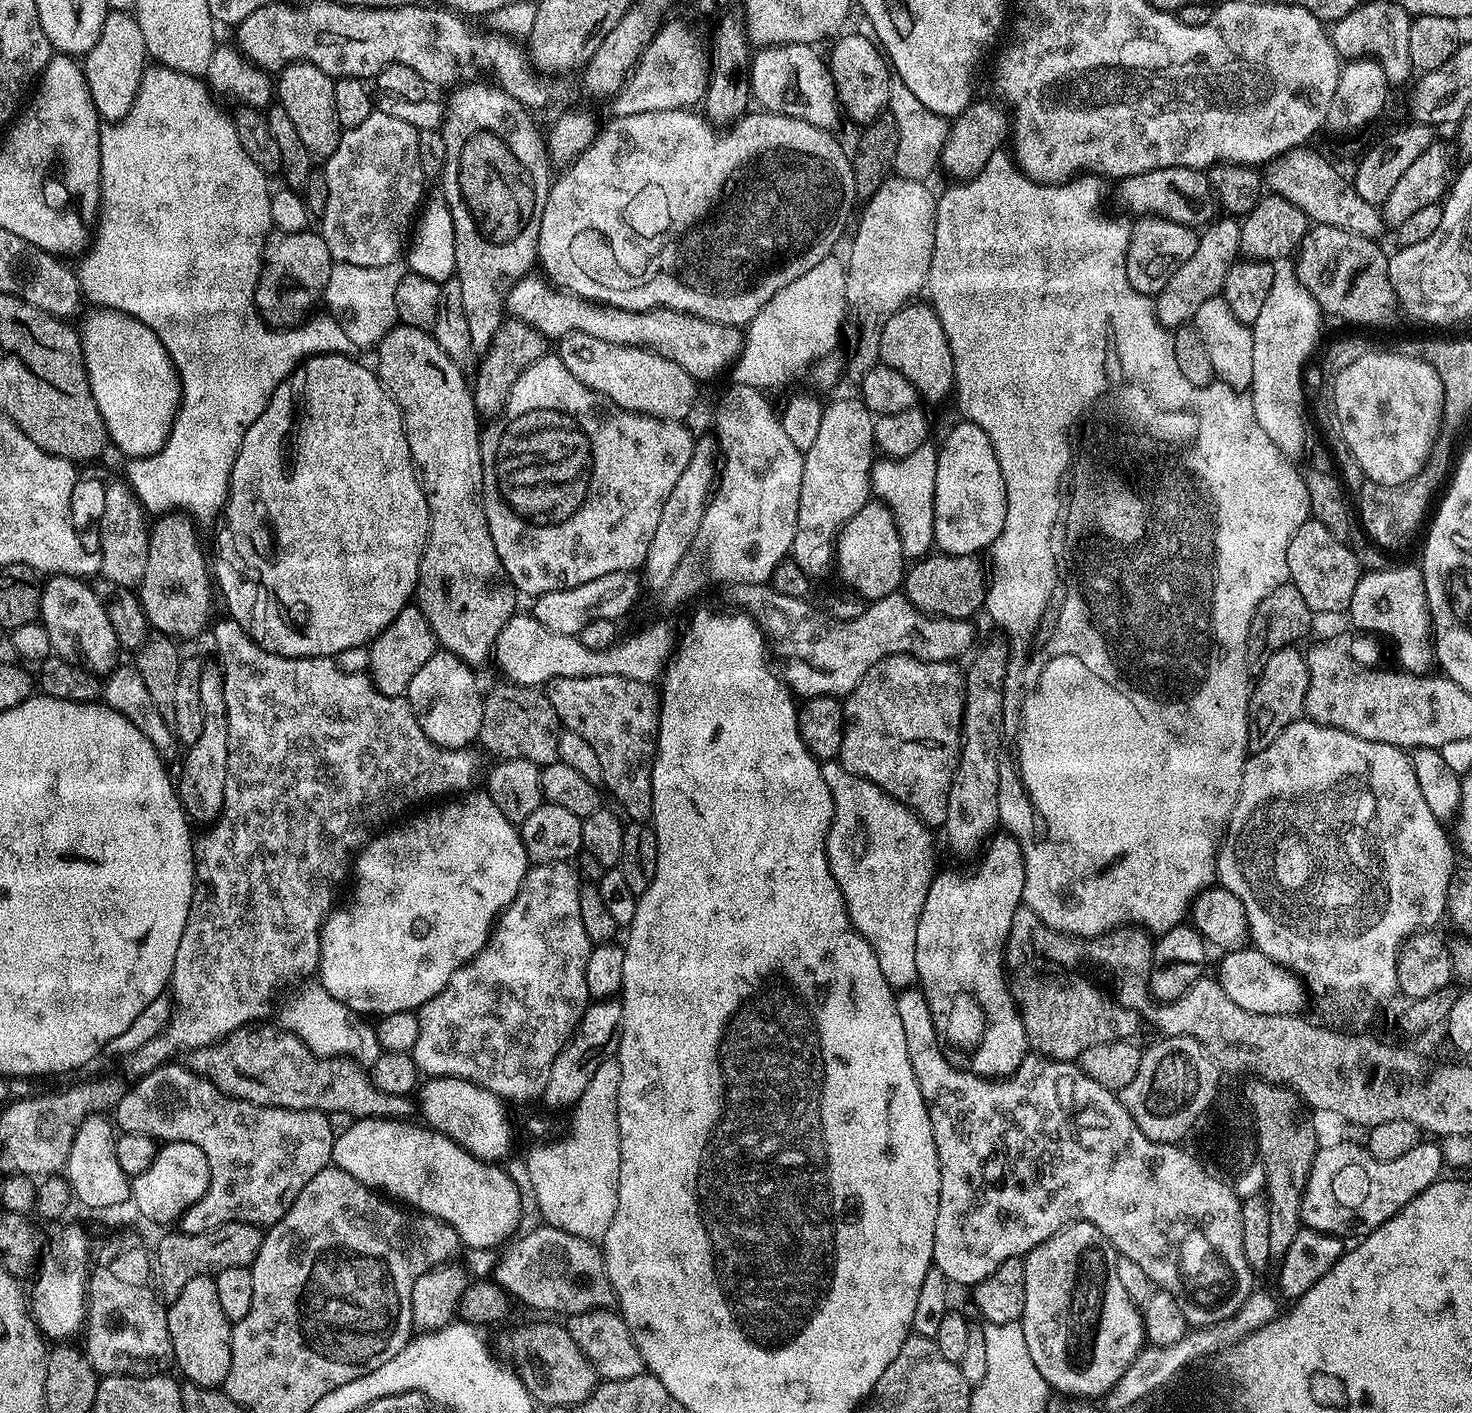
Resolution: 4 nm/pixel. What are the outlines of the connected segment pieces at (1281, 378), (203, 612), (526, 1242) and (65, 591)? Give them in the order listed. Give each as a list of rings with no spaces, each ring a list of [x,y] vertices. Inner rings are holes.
[[[1288,258],[1275,261],[1274,282],[1270,286],[1270,295],[1262,305],[1258,318],[1250,326],[1254,338],[1254,378],[1250,395],[1254,406],[1254,418],[1258,418],[1258,426],[1266,430],[1268,443],[1273,444],[1285,458],[1302,455],[1304,443],[1308,440],[1308,420],[1304,417],[1304,384],[1300,379],[1304,374],[1306,376],[1304,363],[1316,348],[1316,339],[1320,336],[1320,319],[1322,313],[1318,302],[1300,281],[1295,263]]]
[[[164,514],[157,520],[160,521],[151,525],[148,534],[146,574],[138,585],[140,605],[157,633],[173,638],[196,636],[209,627],[214,582],[206,568],[195,525],[180,514]]]
[[[547,1226],[539,1227],[533,1232],[526,1233],[524,1237],[521,1235],[519,1238],[513,1239],[499,1253],[501,1256],[498,1256],[495,1261],[490,1273],[491,1279],[502,1285],[513,1301],[520,1303],[521,1300],[526,1307],[533,1308],[536,1312],[561,1312],[561,1317],[567,1318],[577,1316],[582,1312],[589,1312],[594,1308],[609,1307],[613,1303],[614,1293],[604,1265],[603,1251],[593,1241],[578,1238],[574,1234],[566,1234],[566,1230]]]
[[[49,575],[43,581],[40,590],[39,623],[44,625],[46,634],[50,634],[52,651],[55,655],[77,664],[80,668],[87,668],[89,672],[107,674],[117,667],[116,652],[121,651],[120,643],[116,641],[114,626],[110,626],[110,618],[102,606],[102,602],[94,594],[91,583],[85,582],[78,576]]]

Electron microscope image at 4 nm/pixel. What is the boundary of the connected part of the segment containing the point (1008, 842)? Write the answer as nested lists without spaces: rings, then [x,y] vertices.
[[[996,834],[991,837],[990,847],[983,856],[984,861],[969,876],[940,870],[932,877],[922,914],[918,914],[914,962],[918,962],[918,987],[928,1003],[932,1025],[946,1062],[975,1076],[1007,1078],[1016,1073],[1030,1052],[1020,1011],[1016,1009],[1012,991],[1008,988],[1004,962],[1004,946],[1008,942],[1010,922],[1021,908],[1024,898],[1024,855],[1012,836]]]

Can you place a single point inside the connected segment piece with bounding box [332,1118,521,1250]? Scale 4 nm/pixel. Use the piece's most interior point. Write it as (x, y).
(479, 1200)

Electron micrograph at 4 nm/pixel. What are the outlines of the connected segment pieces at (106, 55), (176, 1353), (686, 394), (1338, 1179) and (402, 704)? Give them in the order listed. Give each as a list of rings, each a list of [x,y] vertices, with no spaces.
[[[109,11],[102,22],[102,34],[98,34],[98,42],[94,42],[94,46],[82,60],[84,77],[90,86],[96,111],[101,117],[115,122],[128,111],[136,97],[137,86],[144,76],[148,59],[146,41],[135,15],[131,12]]]
[[[212,1276],[190,1278],[182,1286],[182,1294],[167,1305],[168,1333],[172,1343],[172,1358],[175,1367],[185,1381],[203,1388],[220,1388],[230,1374],[230,1346],[232,1345],[232,1324],[222,1314],[218,1302],[218,1286]]]
[[[571,332],[559,337],[558,354],[562,362],[566,362],[566,370],[582,382],[582,386],[590,386],[598,394],[610,398],[625,412],[638,412],[641,416],[653,416],[659,420],[687,421],[692,407],[696,404],[697,383],[682,366],[670,362],[670,358],[662,358],[649,348],[631,348],[602,342],[602,338],[594,338],[594,334]]]
[[[1422,1142],[1402,1154],[1402,1158],[1393,1160],[1374,1158],[1363,1143],[1328,1144],[1325,1148],[1323,1145],[1312,1160],[1306,1190],[1300,1199],[1303,1227],[1341,1238],[1353,1232],[1356,1238],[1363,1238],[1401,1212],[1435,1180],[1441,1179],[1443,1168],[1446,1168],[1446,1161],[1439,1143]]]
[[[223,618],[211,625],[210,633],[212,632],[212,640],[216,643],[216,656],[220,666],[220,672],[224,676],[224,693],[226,694],[226,718],[230,726],[230,758],[226,766],[226,794],[224,795],[224,808],[220,811],[220,819],[213,823],[211,827],[195,837],[194,851],[196,853],[196,888],[192,892],[192,905],[190,906],[190,914],[186,918],[186,930],[182,930],[182,942],[178,942],[178,954],[174,958],[174,970],[172,971],[172,979],[170,981],[170,994],[174,999],[174,1004],[177,1010],[169,1021],[167,1028],[160,1033],[159,1036],[153,1038],[150,1042],[146,1042],[146,1046],[142,1046],[138,1051],[133,1052],[127,1057],[126,1064],[133,1072],[133,1077],[139,1078],[150,1074],[160,1065],[169,1063],[170,1057],[176,1050],[191,1050],[193,1048],[201,1048],[202,1045],[213,1044],[222,1036],[229,1036],[234,1030],[251,1025],[253,1022],[259,1021],[264,1011],[268,1008],[268,999],[272,996],[272,991],[276,988],[276,983],[279,980],[284,980],[287,976],[300,976],[303,972],[317,971],[320,963],[320,928],[324,924],[324,919],[334,907],[332,899],[336,896],[336,887],[344,880],[344,875],[349,875],[350,869],[354,864],[354,857],[368,843],[370,837],[381,827],[379,826],[383,820],[388,820],[392,816],[392,812],[400,812],[407,804],[416,804],[419,800],[428,800],[431,796],[444,796],[449,794],[458,794],[463,790],[468,790],[473,787],[472,775],[476,772],[476,760],[471,756],[471,751],[463,748],[443,748],[434,742],[430,742],[430,738],[426,738],[426,734],[422,734],[422,726],[418,726],[418,718],[414,714],[414,710],[408,705],[407,699],[404,696],[387,696],[378,691],[372,685],[372,677],[367,674],[346,674],[342,670],[338,670],[335,659],[330,656],[279,656],[273,652],[267,652],[260,644],[255,644],[253,640],[244,633],[242,626],[238,626],[238,622],[234,622],[231,618]]]

